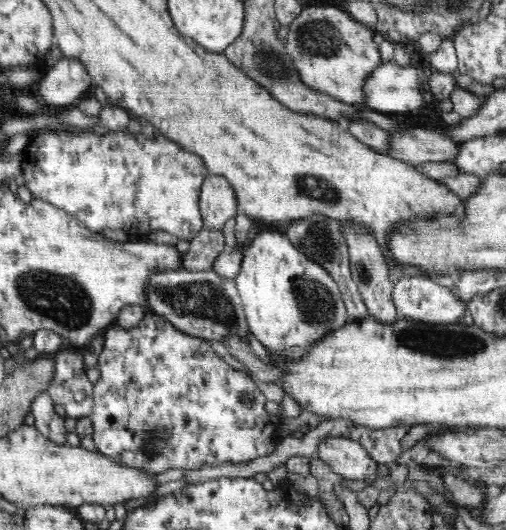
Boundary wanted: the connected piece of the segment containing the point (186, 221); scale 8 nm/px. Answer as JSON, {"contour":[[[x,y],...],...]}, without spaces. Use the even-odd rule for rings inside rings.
{"contour":[[[97,132],[94,133],[81,133],[77,135],[68,134],[44,134],[40,138],[34,138],[28,148],[22,152],[21,161],[24,166],[24,178],[26,178],[26,186],[31,192],[34,199],[40,199],[41,202],[52,204],[52,206],[65,210],[69,215],[75,216],[76,220],[89,228],[92,232],[100,233],[100,230],[106,230],[107,233],[113,233],[115,230],[136,230],[136,232],[130,232],[130,234],[146,234],[150,230],[154,230],[154,233],[150,233],[150,237],[156,234],[160,230],[174,234],[179,239],[191,241],[202,229],[204,229],[202,215],[200,212],[199,196],[202,183],[204,179],[209,175],[208,168],[204,165],[204,158],[199,154],[192,153],[189,150],[185,150],[178,141],[171,140],[170,137],[160,136],[156,140],[146,140],[146,136],[138,134],[138,136],[126,136],[124,132],[112,132],[108,136],[100,136]]]}

